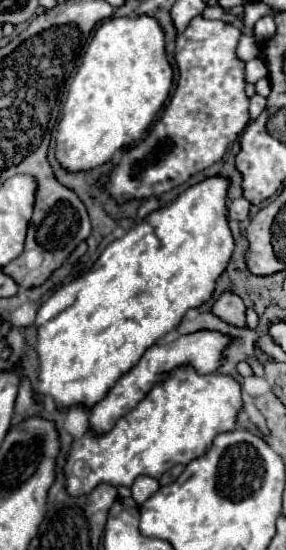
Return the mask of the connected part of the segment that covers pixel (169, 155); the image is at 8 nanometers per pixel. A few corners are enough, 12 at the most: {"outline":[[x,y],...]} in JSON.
{"outline":[[194,17],[178,91],[110,171],[124,203],[218,163],[248,125],[242,31]]}

